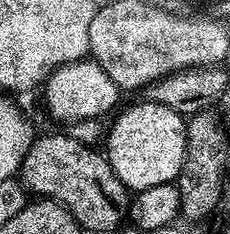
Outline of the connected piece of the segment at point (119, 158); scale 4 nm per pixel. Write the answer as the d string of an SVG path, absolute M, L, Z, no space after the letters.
M141 101L128 107L112 123L108 131L108 164L129 192L139 193L150 185L175 183L186 150L185 116L166 105Z

